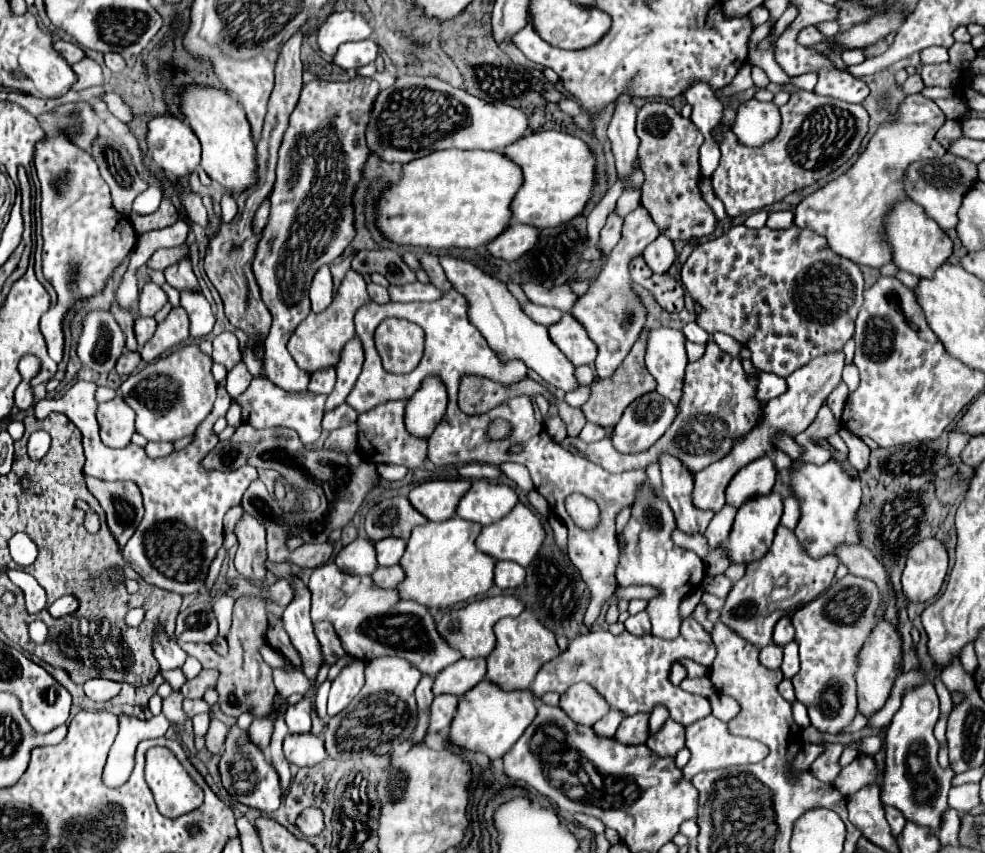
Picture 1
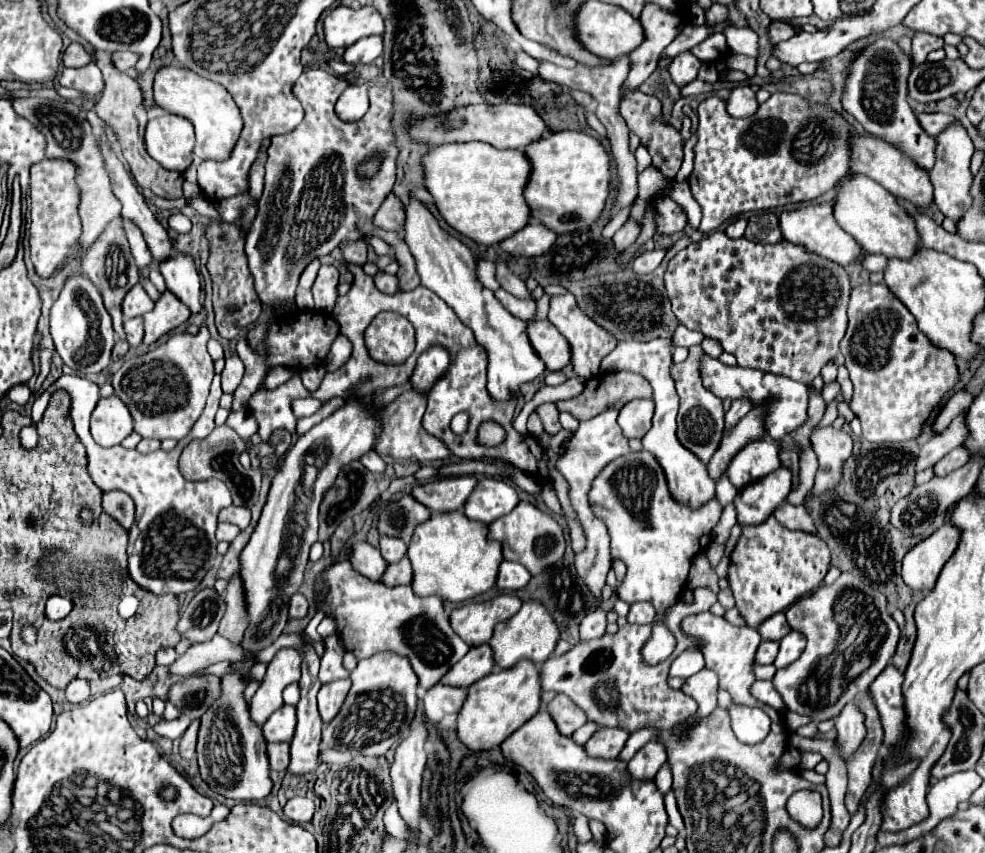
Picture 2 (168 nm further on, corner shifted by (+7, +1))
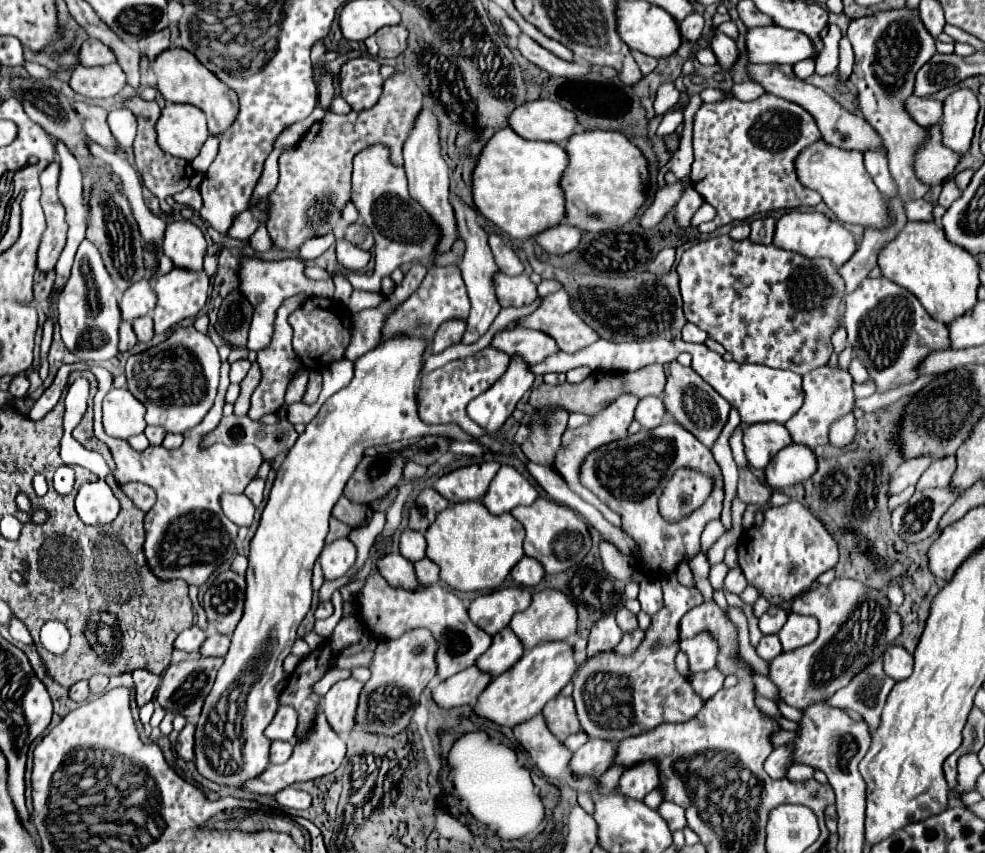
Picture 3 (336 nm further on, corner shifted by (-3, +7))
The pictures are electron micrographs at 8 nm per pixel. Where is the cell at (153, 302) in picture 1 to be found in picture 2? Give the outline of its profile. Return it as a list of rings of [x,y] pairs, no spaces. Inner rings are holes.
[[[141,284],[133,286],[125,300],[123,300],[123,314],[125,318],[135,318],[135,316],[143,316],[149,310],[153,310],[153,300],[147,296],[147,292],[143,290]]]

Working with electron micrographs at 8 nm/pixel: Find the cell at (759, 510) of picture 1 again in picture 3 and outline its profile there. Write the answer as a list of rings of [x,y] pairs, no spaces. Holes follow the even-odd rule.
[[[789,444],[789,448],[783,448],[777,456],[773,456],[765,468],[765,478],[771,488],[779,490],[809,480],[815,470],[817,458],[813,450],[803,444]]]

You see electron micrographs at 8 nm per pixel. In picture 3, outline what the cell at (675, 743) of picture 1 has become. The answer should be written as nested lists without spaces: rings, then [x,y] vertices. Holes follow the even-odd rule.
[[[645,760],[643,764],[633,764],[625,768],[619,780],[619,790],[627,796],[643,800],[653,788],[659,786],[659,768],[657,760]]]

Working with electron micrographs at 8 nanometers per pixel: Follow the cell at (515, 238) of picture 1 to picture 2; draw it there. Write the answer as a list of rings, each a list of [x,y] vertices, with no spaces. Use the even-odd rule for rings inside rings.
[[[529,222],[523,230],[503,240],[499,246],[511,256],[541,256],[555,244],[557,234],[539,222]]]

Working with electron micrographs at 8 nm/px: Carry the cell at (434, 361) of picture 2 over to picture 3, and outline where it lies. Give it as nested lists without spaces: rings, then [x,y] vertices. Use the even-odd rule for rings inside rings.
[[[451,320],[447,324],[441,324],[441,328],[435,334],[431,352],[439,354],[439,352],[447,350],[449,346],[459,344],[463,340],[463,334],[465,334],[465,324],[461,324],[461,320]]]

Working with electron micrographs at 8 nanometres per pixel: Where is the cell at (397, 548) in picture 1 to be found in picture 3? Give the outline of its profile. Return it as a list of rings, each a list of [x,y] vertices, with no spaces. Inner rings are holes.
[[[405,530],[399,538],[399,552],[407,558],[407,560],[421,560],[425,558],[425,538],[423,534],[419,532],[413,532],[413,530]]]

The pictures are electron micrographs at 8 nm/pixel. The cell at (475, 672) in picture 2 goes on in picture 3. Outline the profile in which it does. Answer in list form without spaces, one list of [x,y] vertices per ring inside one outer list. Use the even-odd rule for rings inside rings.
[[[507,626],[507,628],[503,628],[503,632],[493,636],[491,646],[487,648],[487,652],[483,652],[479,656],[475,666],[481,672],[487,672],[491,676],[499,676],[501,672],[509,670],[521,658],[521,654],[523,654],[523,646],[521,646],[519,638]]]

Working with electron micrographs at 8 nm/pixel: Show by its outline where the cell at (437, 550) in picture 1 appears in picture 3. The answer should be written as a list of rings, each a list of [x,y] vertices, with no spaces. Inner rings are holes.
[[[481,502],[451,504],[425,530],[427,558],[439,566],[439,578],[461,592],[499,588],[509,570],[523,558],[523,526],[511,516],[493,516]]]

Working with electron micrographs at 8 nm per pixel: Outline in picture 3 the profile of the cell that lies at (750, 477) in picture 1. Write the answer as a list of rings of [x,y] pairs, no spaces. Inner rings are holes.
[[[751,424],[745,426],[743,446],[751,468],[765,468],[769,460],[789,446],[793,440],[783,424]]]

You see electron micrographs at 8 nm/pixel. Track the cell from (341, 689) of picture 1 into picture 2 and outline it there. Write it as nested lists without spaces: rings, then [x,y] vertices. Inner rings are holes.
[[[335,680],[335,682],[321,686],[317,700],[319,700],[319,714],[325,724],[331,722],[331,718],[335,718],[349,688],[351,688],[351,680]]]

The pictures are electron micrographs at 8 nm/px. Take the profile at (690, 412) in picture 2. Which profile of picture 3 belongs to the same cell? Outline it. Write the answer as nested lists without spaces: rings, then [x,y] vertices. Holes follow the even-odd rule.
[[[673,360],[671,364],[667,364],[667,386],[665,386],[665,406],[667,412],[687,430],[693,432],[693,436],[697,436],[697,440],[701,440],[701,444],[705,444],[707,448],[713,448],[715,440],[719,438],[727,416],[729,416],[729,402],[719,396],[693,368],[685,368],[681,366],[677,360]]]

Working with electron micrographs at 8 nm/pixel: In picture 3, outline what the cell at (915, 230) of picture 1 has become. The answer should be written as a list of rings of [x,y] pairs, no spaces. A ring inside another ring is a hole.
[[[813,144],[813,148],[807,148],[797,158],[797,172],[799,180],[817,190],[823,196],[823,202],[837,214],[841,222],[875,230],[885,230],[895,224],[889,200],[881,196],[873,184],[873,178],[869,172],[865,172],[861,152],[845,152],[843,148],[833,148],[831,144]]]

